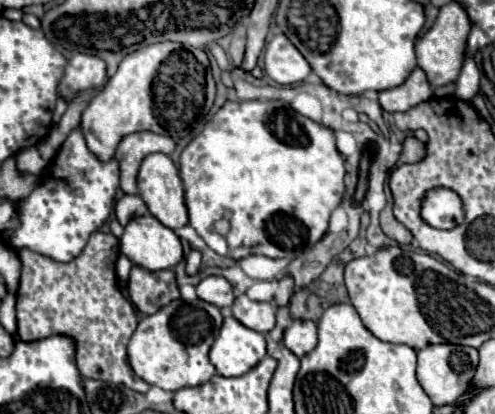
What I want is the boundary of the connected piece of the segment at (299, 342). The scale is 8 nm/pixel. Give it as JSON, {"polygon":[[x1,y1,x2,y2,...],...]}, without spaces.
{"polygon":[[294,321,284,333,284,345,296,355,304,357,318,345,316,323,314,321]]}

